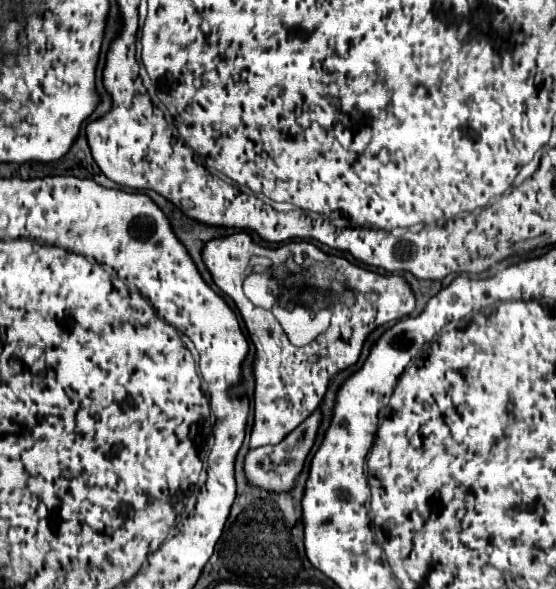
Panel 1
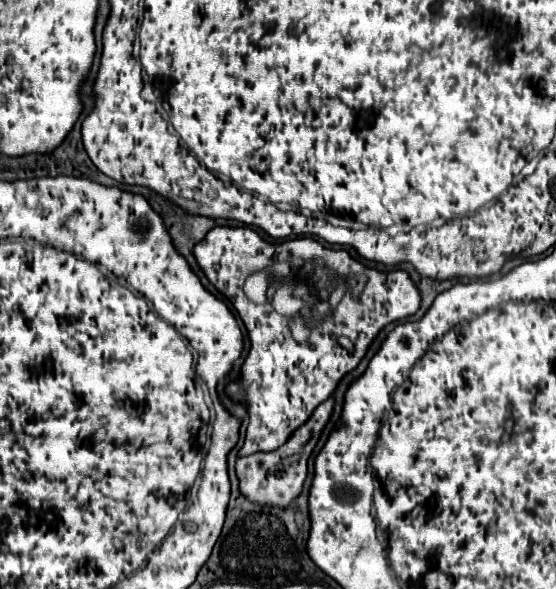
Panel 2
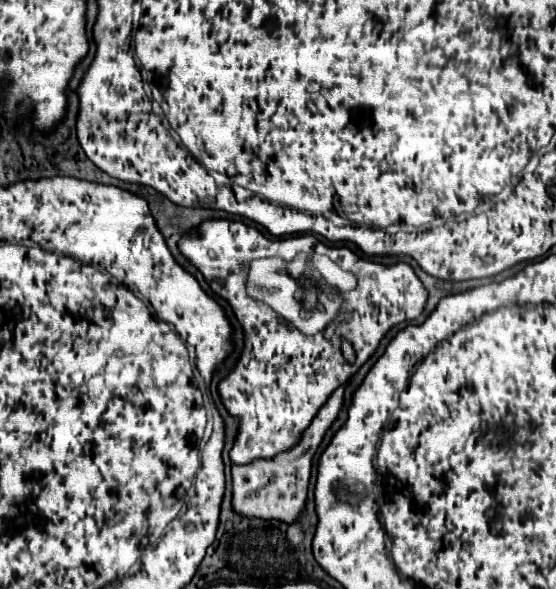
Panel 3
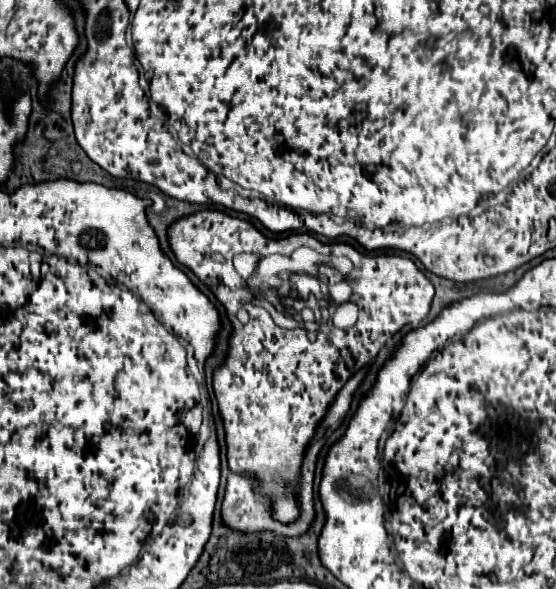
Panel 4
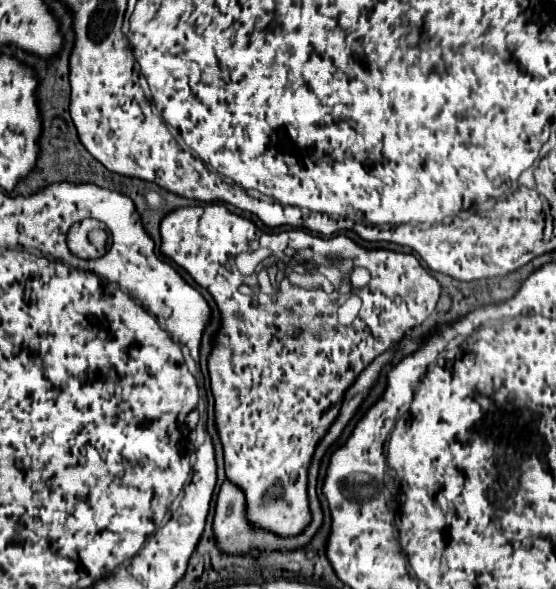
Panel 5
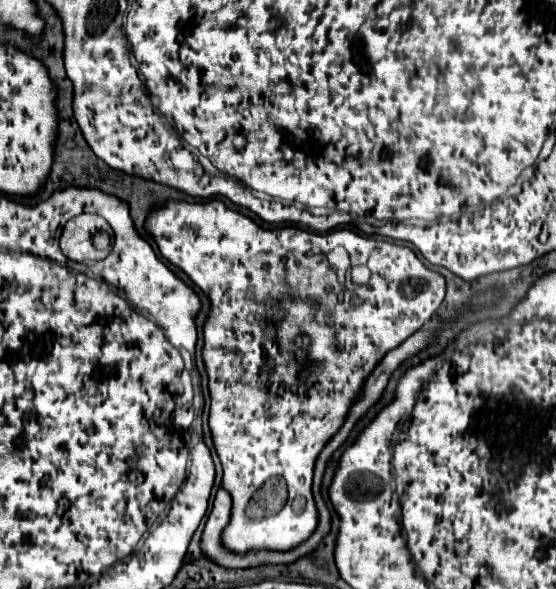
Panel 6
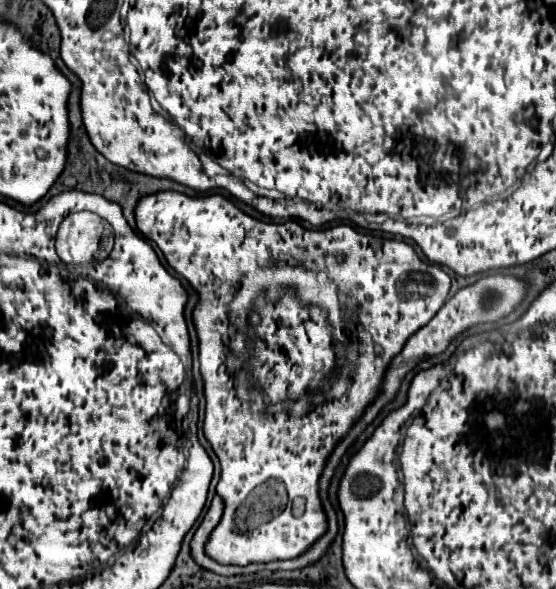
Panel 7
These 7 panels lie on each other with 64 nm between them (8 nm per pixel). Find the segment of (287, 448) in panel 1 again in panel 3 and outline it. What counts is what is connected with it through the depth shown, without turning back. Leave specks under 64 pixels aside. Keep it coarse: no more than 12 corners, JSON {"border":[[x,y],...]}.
{"border":[[346,384],[300,444],[232,466],[232,510],[298,522],[312,458],[338,418]]}

